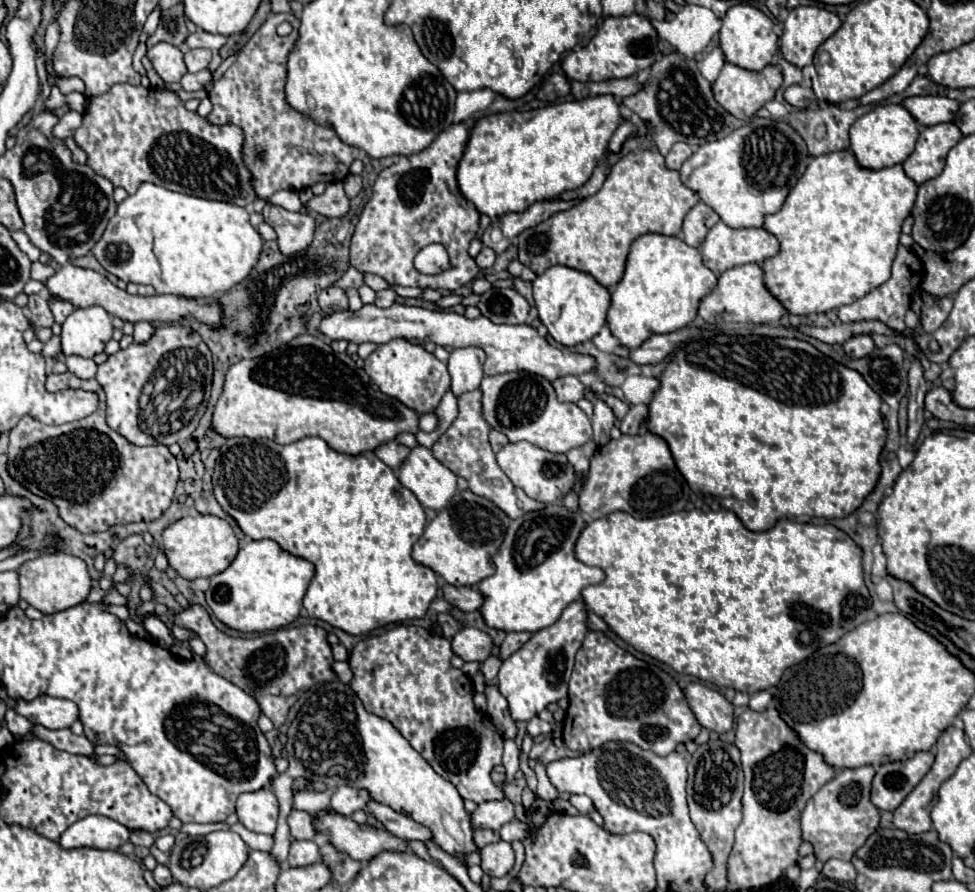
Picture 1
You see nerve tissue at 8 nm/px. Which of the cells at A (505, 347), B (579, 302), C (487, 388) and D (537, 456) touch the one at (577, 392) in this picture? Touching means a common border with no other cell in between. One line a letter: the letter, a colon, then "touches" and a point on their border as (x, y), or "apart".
A: touches (564, 375)
B: apart
C: touches (558, 399)
D: apart

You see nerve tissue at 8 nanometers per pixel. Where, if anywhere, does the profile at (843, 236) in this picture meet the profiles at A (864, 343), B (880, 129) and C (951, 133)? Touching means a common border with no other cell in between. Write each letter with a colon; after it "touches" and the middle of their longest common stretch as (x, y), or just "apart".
A: apart
B: touches (865, 167)
C: touches (908, 176)

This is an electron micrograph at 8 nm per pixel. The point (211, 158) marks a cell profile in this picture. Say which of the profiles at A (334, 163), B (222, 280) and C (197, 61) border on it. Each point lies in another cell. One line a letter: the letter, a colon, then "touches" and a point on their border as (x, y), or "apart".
A: touches (242, 149)
B: touches (188, 194)
C: apart

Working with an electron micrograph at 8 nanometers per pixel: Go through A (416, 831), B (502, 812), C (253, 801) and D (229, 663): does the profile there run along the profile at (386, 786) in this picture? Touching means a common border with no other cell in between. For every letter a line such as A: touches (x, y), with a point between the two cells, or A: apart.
A: touches (405, 814)
B: touches (470, 821)
C: touches (279, 810)
D: touches (326, 682)

